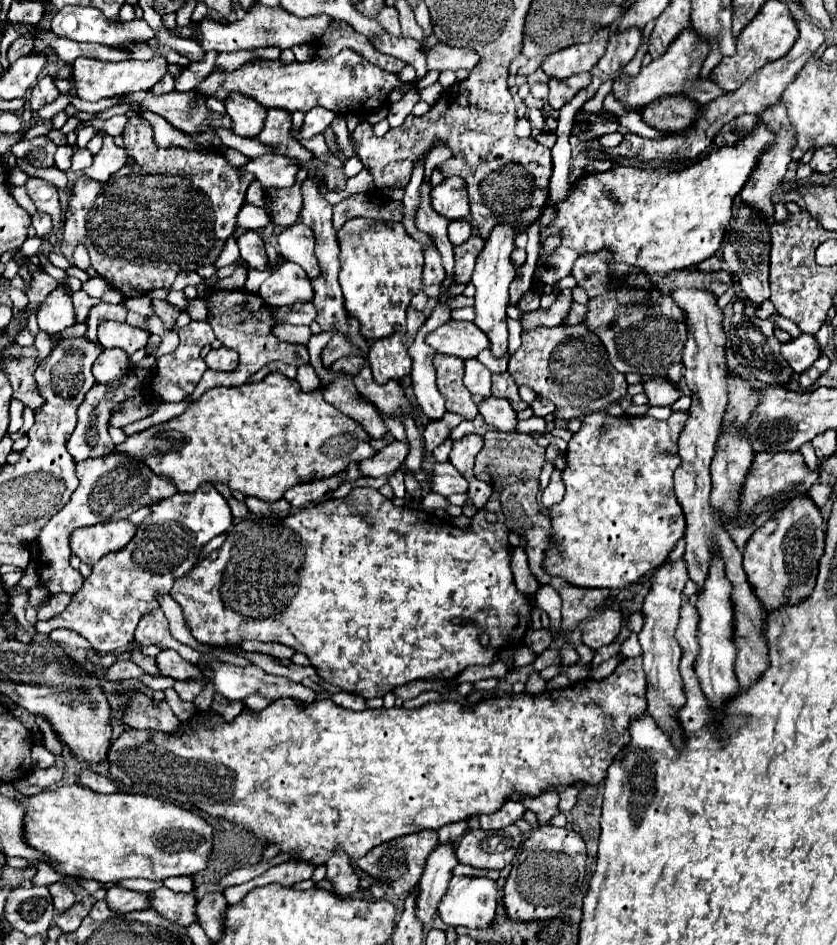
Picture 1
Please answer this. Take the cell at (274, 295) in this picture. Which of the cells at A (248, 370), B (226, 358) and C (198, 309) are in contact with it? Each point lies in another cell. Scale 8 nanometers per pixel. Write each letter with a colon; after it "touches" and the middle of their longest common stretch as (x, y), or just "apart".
A: touches (264, 300)
B: apart
C: apart

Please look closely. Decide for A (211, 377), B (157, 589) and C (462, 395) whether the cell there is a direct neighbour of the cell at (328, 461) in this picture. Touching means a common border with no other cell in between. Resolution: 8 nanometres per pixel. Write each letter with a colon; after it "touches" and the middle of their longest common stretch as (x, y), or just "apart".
A: touches (204, 392)
B: touches (196, 488)
C: apart

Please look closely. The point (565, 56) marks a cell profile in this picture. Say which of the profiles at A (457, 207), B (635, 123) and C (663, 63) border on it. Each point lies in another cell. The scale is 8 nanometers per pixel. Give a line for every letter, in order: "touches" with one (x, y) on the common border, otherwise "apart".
A: apart
B: apart
C: apart

